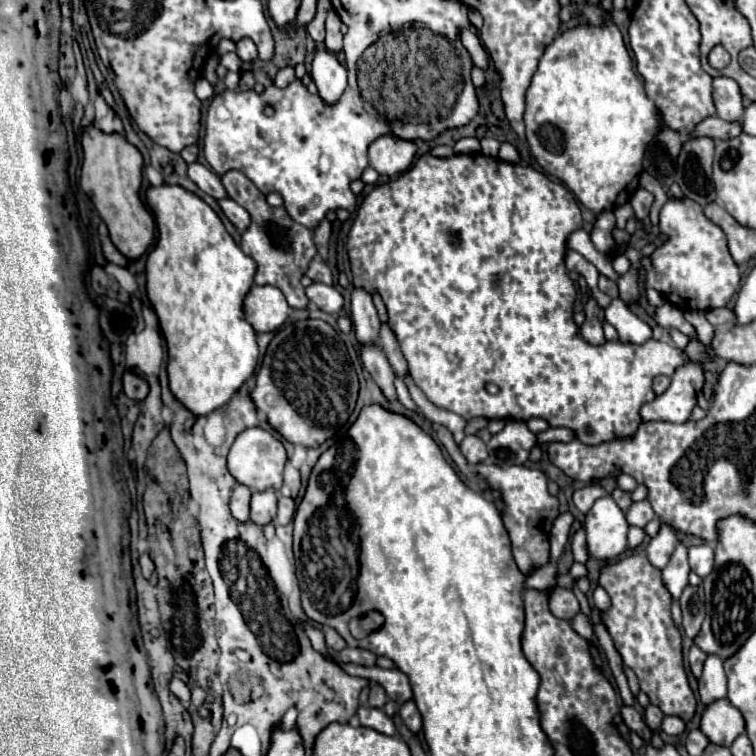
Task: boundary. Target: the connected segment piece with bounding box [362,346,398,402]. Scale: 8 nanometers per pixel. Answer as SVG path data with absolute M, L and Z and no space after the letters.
M364 346L362 348L362 362L364 362L364 368L370 372L370 376L374 378L374 382L384 392L386 400L390 400L390 402L398 400L396 388L394 388L394 372L392 372L382 348L380 346Z

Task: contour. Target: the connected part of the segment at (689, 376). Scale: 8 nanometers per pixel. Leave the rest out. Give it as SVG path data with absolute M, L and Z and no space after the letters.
M686 362L676 368L672 374L670 388L656 396L654 402L642 406L642 422L648 420L664 420L682 424L690 418L692 408L696 406L696 386L704 384L704 374L700 364Z

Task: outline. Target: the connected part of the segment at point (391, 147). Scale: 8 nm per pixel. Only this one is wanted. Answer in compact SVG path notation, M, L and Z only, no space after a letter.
M384 134L368 146L368 160L378 174L398 176L410 168L416 150L414 142L394 138L394 134Z

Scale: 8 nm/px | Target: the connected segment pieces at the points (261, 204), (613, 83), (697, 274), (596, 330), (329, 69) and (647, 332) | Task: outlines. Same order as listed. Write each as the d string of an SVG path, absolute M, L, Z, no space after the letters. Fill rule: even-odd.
M228 170L222 176L222 184L228 192L228 196L238 202L242 208L248 210L248 214L252 216L252 224L250 228L242 234L242 250L254 258L258 270L254 276L254 284L264 286L264 284L272 284L276 288L282 290L282 294L286 296L286 302L292 308L306 308L308 298L304 294L304 286L300 284L300 278L306 274L310 260L316 256L316 246L312 240L312 232L308 228L304 228L302 224L294 222L284 208L270 208L266 202L266 196L238 170ZM292 250L294 250L294 278L292 278Z
M612 22L604 26L578 24L546 46L526 92L524 122L526 140L536 162L548 174L564 182L568 190L574 192L574 196L594 214L616 210L632 198L638 188L644 150L660 130L658 110L646 96L642 82L636 78L622 34Z
M690 198L668 200L660 210L658 228L668 240L652 254L652 272L646 286L662 292L680 310L726 306L740 286L740 272L728 252L724 232L704 216L704 208Z
M590 298L584 312L586 312L586 320L584 324L580 326L580 336L588 342L588 344L604 344L606 338L604 338L604 332L602 332L602 324L598 320L598 304Z
M318 52L312 64L312 80L318 86L318 96L326 104L334 104L346 88L346 68L332 52Z
M619 297L610 302L604 310L604 316L606 322L616 328L622 344L642 344L652 336L650 326L644 320L640 320Z

